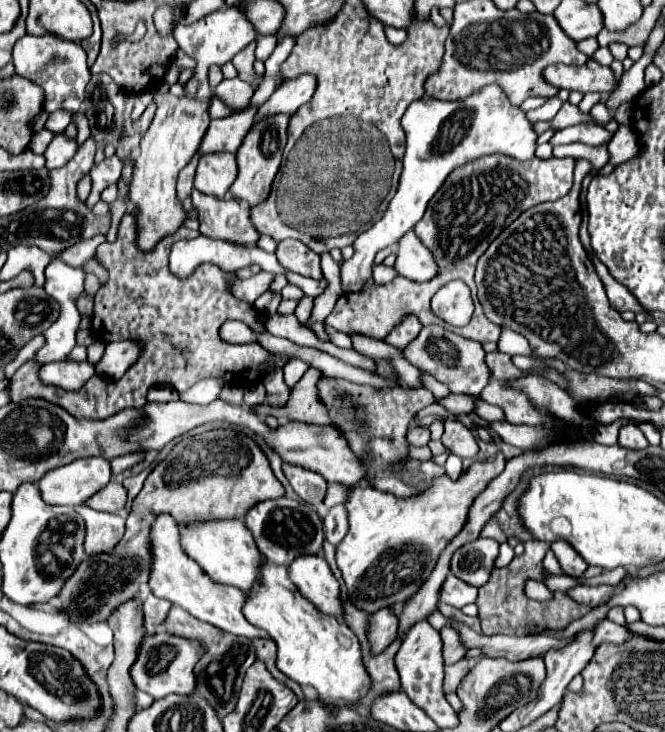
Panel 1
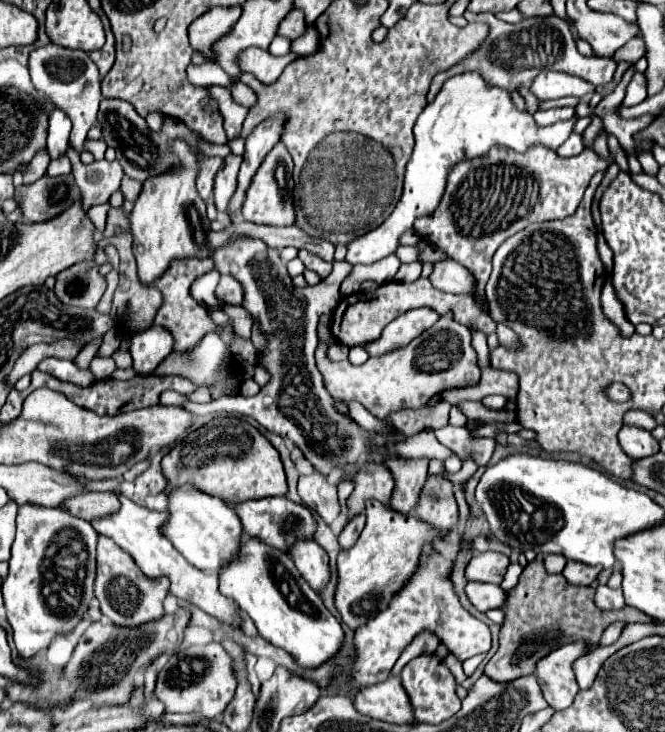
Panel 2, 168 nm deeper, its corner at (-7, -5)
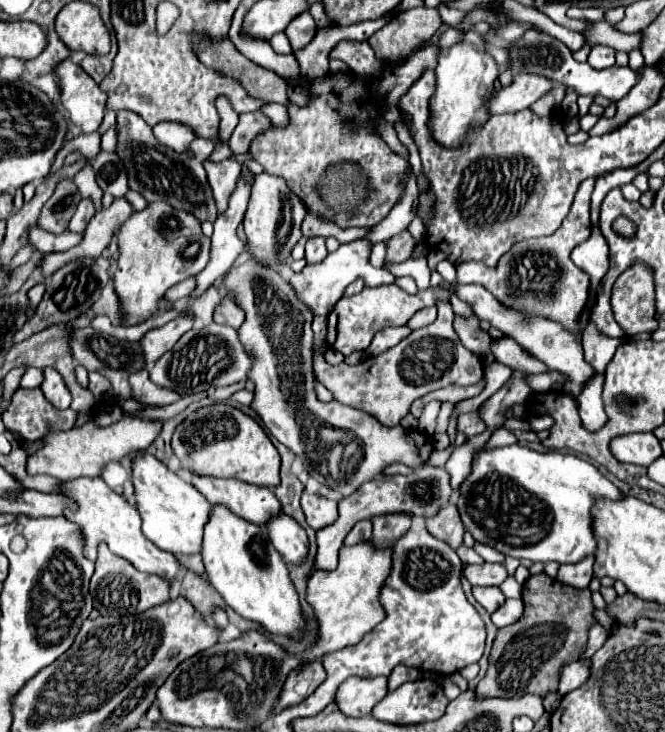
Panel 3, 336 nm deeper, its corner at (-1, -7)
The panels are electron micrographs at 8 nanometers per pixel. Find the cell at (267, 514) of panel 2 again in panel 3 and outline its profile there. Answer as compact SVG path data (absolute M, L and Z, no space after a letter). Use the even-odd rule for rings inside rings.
M191 473L191 483L209 499L209 503L227 505L235 515L265 525L267 519L281 513L281 505L271 489L249 485L239 479L215 479Z

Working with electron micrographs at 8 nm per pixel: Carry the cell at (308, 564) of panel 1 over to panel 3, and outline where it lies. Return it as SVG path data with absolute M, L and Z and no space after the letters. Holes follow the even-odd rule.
M281 513L265 523L267 533L271 537L271 543L281 553L287 565L297 565L307 555L307 535L303 527L289 517L287 513Z

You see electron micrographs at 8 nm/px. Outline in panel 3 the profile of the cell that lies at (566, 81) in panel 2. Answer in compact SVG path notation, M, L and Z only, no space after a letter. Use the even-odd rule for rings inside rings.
M517 73L513 75L511 85L499 87L491 93L491 101L487 103L489 113L499 115L499 113L515 113L515 111L527 109L539 97L543 97L551 87L553 83L545 77Z

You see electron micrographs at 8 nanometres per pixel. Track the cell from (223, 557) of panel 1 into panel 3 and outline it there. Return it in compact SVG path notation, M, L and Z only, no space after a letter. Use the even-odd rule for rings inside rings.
M149 453L137 455L131 459L133 487L135 487L135 505L143 521L143 533L159 547L169 553L199 553L203 527L211 511L211 503L185 479L169 471L165 463L155 459Z

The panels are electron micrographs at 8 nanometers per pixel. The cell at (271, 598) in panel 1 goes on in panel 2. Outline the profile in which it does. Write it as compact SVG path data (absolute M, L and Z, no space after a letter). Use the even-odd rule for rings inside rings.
M243 537L241 557L221 569L219 585L221 593L231 597L253 619L259 635L275 647L285 649L303 669L321 667L343 645L345 633L341 623L327 611L319 593L301 579L293 559L259 539Z

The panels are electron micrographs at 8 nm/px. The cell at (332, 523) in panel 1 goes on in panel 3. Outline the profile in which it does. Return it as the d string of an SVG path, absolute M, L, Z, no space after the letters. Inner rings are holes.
M359 521L345 537L345 545L357 545L369 539L371 539L371 521Z

